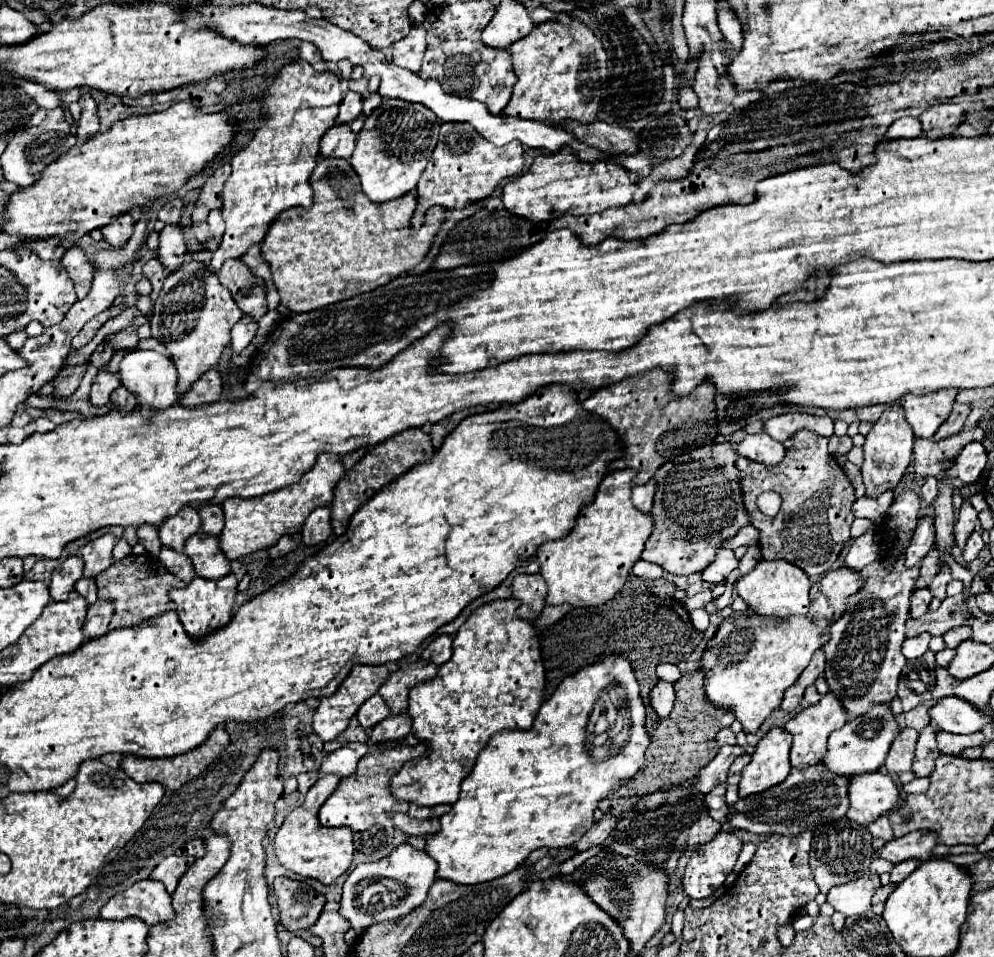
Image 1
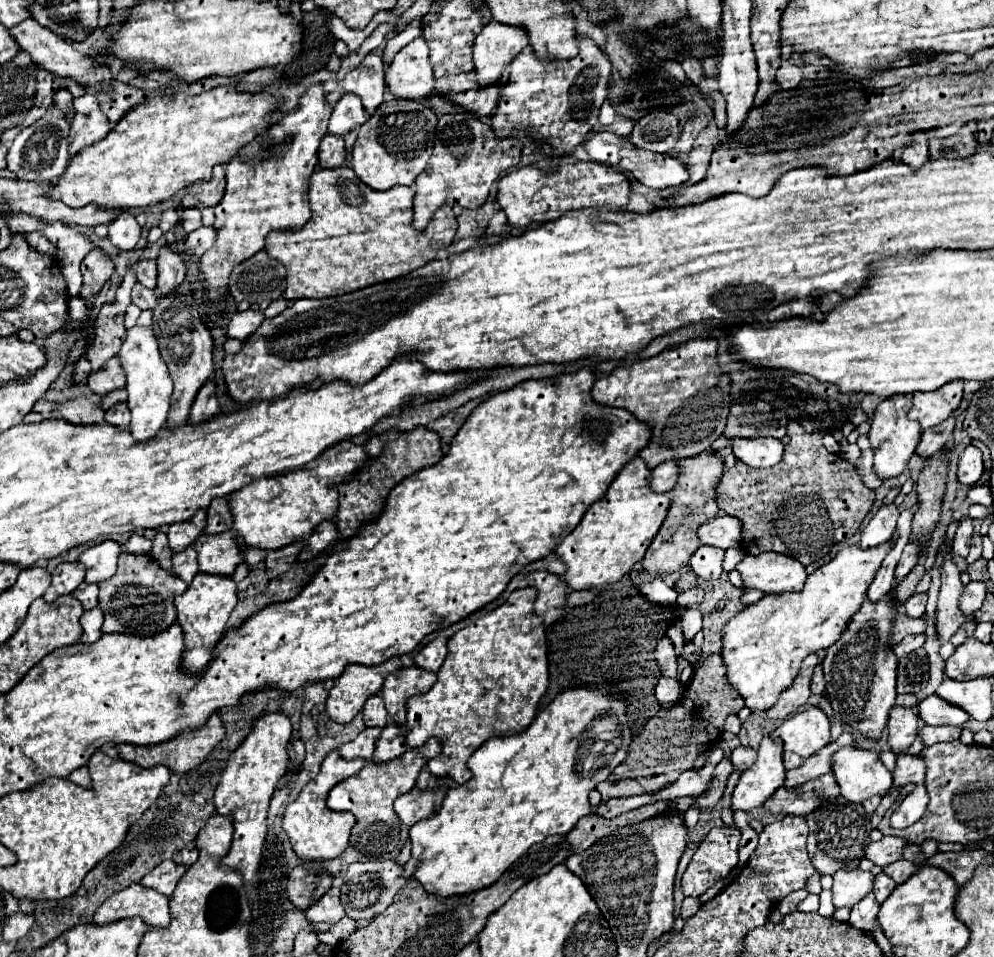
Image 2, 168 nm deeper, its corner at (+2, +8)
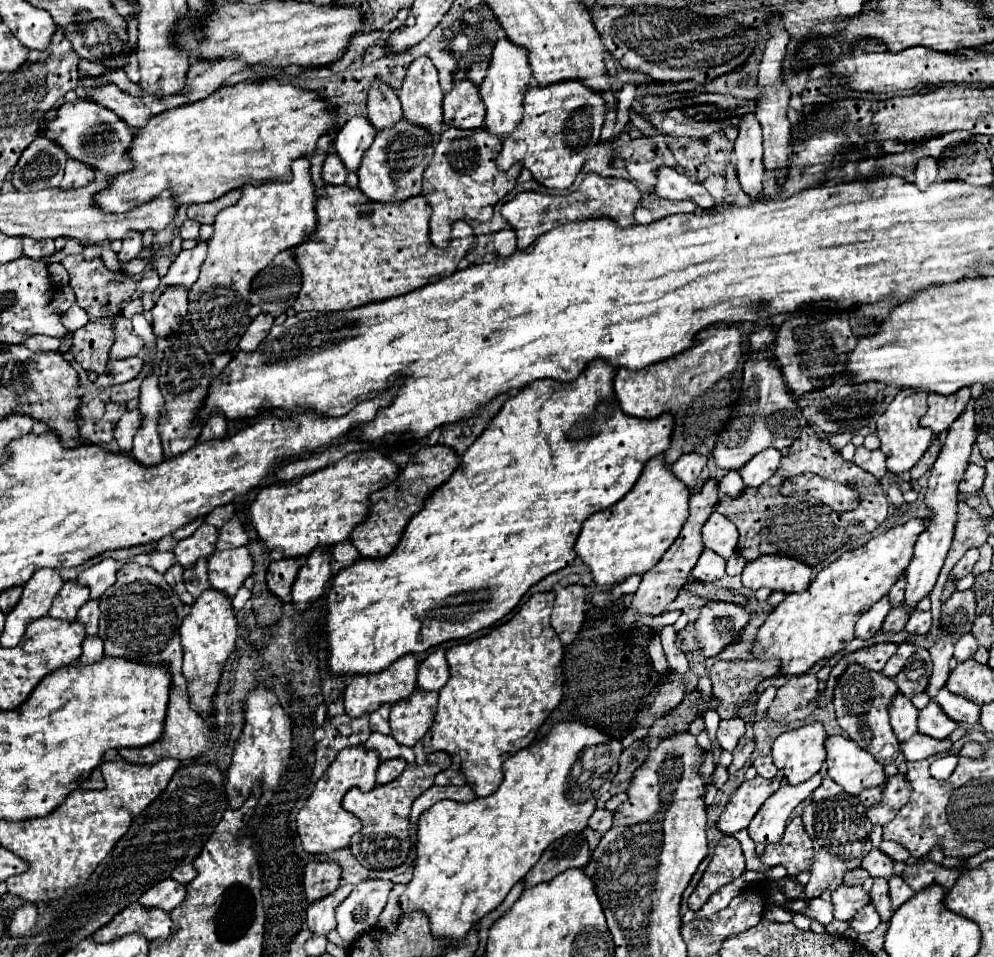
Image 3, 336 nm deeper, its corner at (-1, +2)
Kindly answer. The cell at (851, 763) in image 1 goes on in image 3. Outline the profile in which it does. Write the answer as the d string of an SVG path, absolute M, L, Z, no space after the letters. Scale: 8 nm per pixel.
M813 775L809 781L801 785L783 785L763 807L757 811L753 821L749 823L749 837L755 843L777 843L785 833L787 819L791 811L805 801L817 787L821 785L821 775Z

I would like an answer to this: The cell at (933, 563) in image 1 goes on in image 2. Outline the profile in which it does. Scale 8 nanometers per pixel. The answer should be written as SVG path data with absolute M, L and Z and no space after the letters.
M918 563L918 565L914 565L914 569L900 581L900 585L896 585L894 595L896 595L898 603L904 603L904 601L916 591L916 585L918 585L918 581L924 577L924 573L926 573L924 565Z

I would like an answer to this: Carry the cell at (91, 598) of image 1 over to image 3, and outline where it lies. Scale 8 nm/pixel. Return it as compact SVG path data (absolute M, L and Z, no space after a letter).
M91 599L87 605L83 605L81 613L77 615L77 621L81 621L85 625L85 633L87 635L97 635L97 619L99 619L97 601Z

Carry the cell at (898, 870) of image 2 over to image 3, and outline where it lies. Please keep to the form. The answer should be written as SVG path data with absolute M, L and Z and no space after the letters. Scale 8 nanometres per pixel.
M889 877L889 891L891 891L891 909L899 909L905 901L909 901L913 897L913 891L909 889L909 885L905 885L905 881L901 881L901 877Z

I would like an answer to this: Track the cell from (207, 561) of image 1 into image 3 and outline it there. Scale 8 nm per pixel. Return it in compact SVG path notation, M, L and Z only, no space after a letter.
M237 547L229 551L215 551L209 557L209 581L213 589L233 597L243 581L253 573L253 561L247 547Z

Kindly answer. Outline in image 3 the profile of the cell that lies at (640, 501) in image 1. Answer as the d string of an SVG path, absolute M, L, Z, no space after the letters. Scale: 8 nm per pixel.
M687 453L681 455L673 465L673 473L677 475L677 479L681 479L683 483L691 483L693 479L697 479L703 471L703 467L707 465L709 455L699 455L699 453Z

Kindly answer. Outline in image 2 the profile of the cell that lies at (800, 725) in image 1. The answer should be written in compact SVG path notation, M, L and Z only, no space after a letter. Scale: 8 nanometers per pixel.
M808 707L788 717L772 737L784 743L784 767L796 769L830 741L830 717L820 707Z

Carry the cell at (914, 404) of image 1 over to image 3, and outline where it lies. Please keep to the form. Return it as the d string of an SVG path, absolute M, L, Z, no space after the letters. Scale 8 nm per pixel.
M959 389L953 395L929 393L929 411L921 417L921 425L935 431L935 435L947 431L951 423L963 413L967 401L971 399L971 389Z

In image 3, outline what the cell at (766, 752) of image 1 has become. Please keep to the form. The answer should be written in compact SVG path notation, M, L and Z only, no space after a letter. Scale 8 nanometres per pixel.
M755 777L751 781L743 781L737 791L729 797L729 803L725 805L717 829L725 835L733 835L741 829L749 827L749 821L755 817L755 813L761 809L761 805L779 789L781 777L763 779Z

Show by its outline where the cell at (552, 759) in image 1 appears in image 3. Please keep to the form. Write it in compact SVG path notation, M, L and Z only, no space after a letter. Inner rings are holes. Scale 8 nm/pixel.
M579 721L559 723L559 725L555 725L539 743L533 743L533 745L529 745L527 749L523 749L523 751L511 755L511 757L503 763L505 779L503 779L501 787L497 789L497 793L493 793L493 795L489 795L489 797L483 797L483 799L479 797L479 799L475 799L475 801L471 801L471 803L457 803L457 801L445 799L445 801L437 801L431 809L427 809L427 811L419 817L419 823L417 823L417 827L419 827L419 829L417 829L417 839L419 839L419 843L417 843L417 861L415 861L415 867L413 867L413 879L411 879L411 883L407 885L407 891L401 895L401 909L403 909L405 913L423 911L423 913L429 917L429 925L431 925L433 937L439 937L439 939L443 937L443 939L451 939L451 941L461 941L461 939L471 931L471 927L473 927L477 921L481 921L487 913L491 913L493 909L497 909L497 907L503 903L503 899L507 897L507 893L511 891L511 887L513 887L517 881L521 881L521 879L529 873L529 869L539 861L541 853L543 853L555 839L559 839L559 837L563 837L563 835L567 835L567 833L571 833L571 831L583 831L583 829L587 827L589 817L591 817L593 811L597 809L597 807L595 807L597 799L599 799L603 793L607 793L609 787L611 787L611 781L613 781L613 777L615 777L615 773L617 773L617 759L619 759L619 753L621 753L619 747L601 747L601 745L611 745L611 739L605 737L599 729L581 725ZM591 747L601 747L601 751L593 753L593 757L591 757L591 755L587 753Z

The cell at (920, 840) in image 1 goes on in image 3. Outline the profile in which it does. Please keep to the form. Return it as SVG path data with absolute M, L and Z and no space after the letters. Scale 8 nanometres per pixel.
M871 849L863 861L861 867L871 875L871 877L891 877L893 875L893 859L883 855L879 849Z

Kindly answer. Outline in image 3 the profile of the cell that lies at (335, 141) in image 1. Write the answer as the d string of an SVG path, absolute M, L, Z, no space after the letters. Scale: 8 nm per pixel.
M329 153L323 165L323 179L329 185L343 185L347 179L347 169L343 161L337 157L337 153Z

